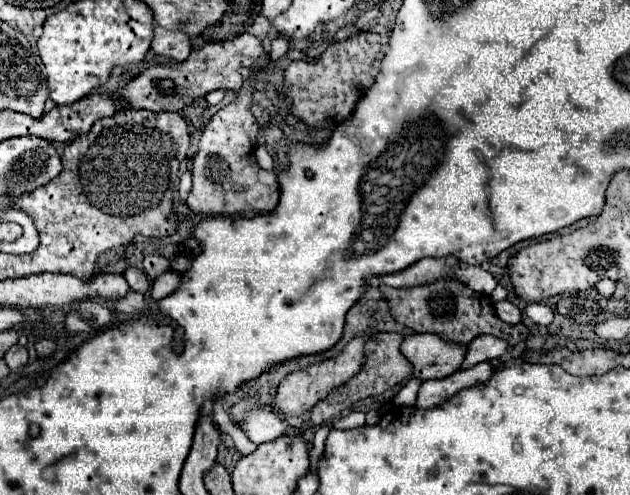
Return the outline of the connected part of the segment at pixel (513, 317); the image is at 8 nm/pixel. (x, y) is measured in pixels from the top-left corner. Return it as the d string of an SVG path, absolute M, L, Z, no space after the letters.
M503 300L493 305L495 309L494 312L500 320L506 320L508 324L518 324L518 322L522 322L522 312L510 301Z

